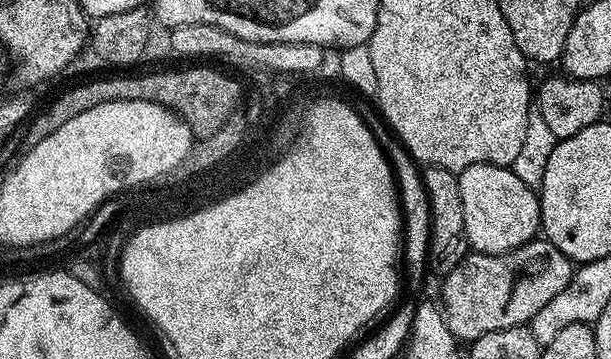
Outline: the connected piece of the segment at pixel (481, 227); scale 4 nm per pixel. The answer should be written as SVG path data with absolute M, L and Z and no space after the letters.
M472 164L468 168L457 171L458 183L460 184L460 201L464 203L464 232L468 236L468 244L470 250L480 254L503 254L504 252L512 252L516 248L520 248L524 244L534 241L539 237L540 227L542 225L542 209L538 203L539 195L530 191L530 186L517 174L517 169L509 166L493 166L492 164Z

